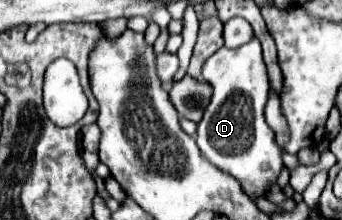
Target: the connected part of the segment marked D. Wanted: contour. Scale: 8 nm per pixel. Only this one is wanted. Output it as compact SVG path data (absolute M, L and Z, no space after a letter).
M254 37L240 49L220 47L212 57L206 59L202 77L210 81L214 89L196 133L196 143L202 155L212 165L238 179L244 193L252 199L268 197L268 191L276 183L284 163L280 147L274 141L274 131L264 121L264 105L268 101L270 85L266 81L266 65L262 61L260 41Z

